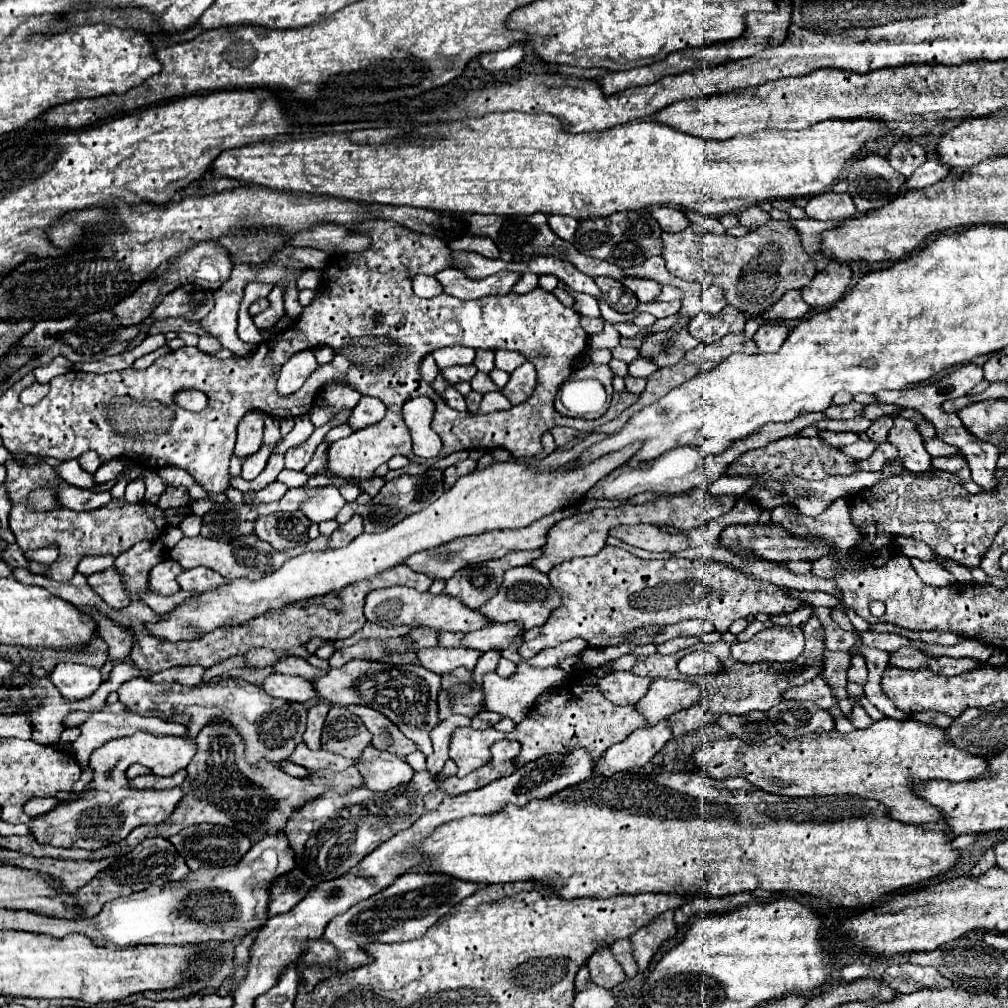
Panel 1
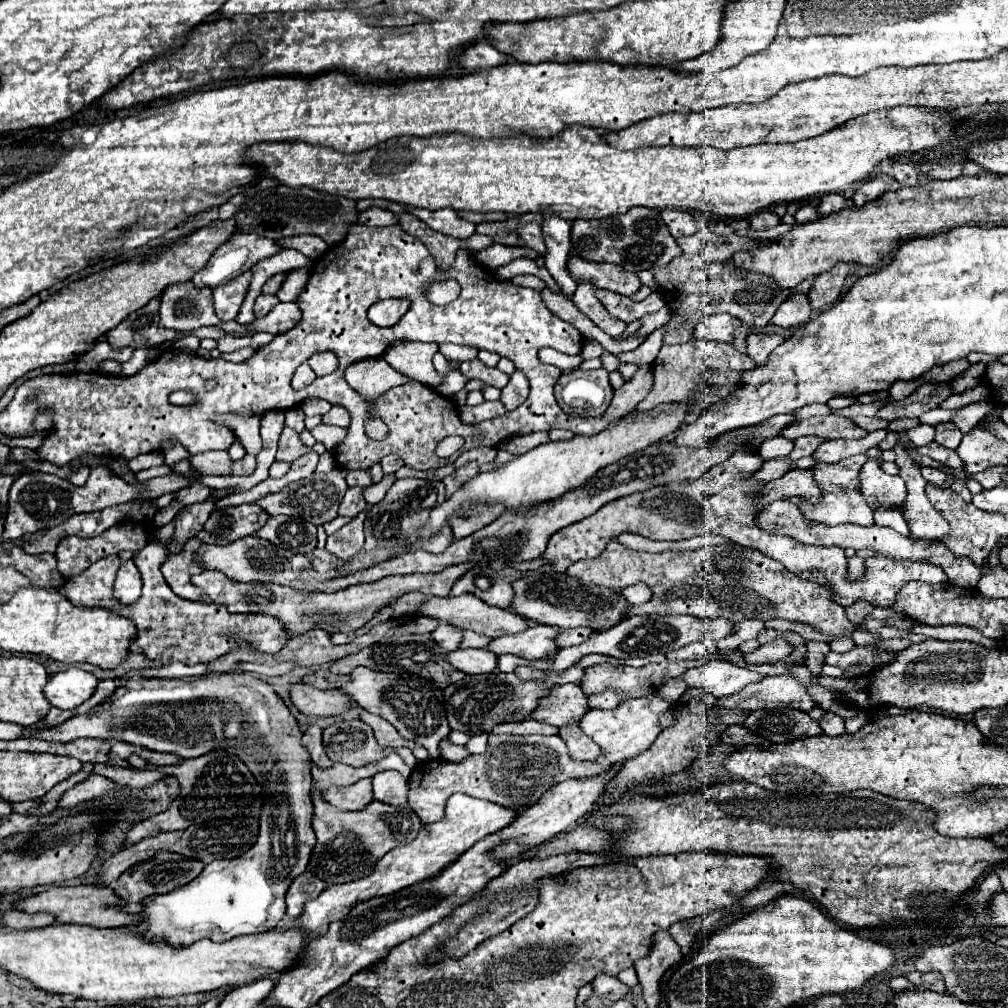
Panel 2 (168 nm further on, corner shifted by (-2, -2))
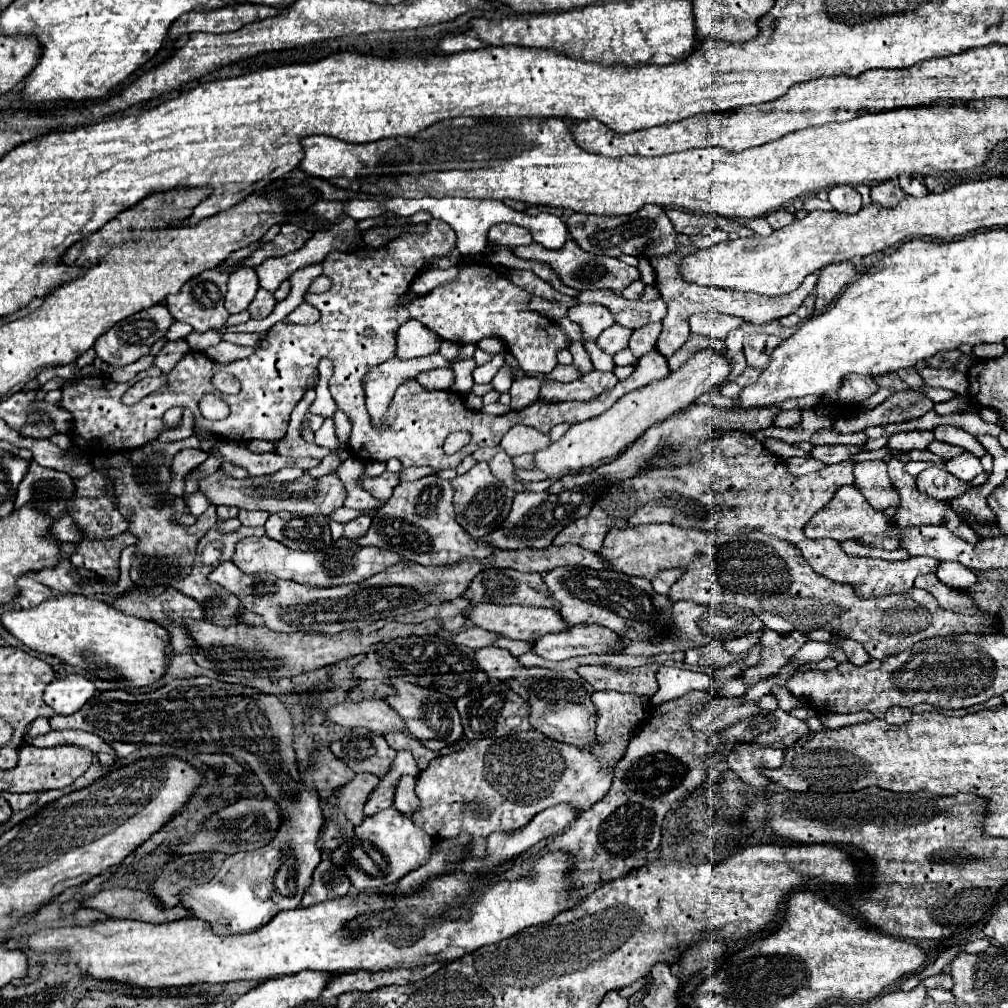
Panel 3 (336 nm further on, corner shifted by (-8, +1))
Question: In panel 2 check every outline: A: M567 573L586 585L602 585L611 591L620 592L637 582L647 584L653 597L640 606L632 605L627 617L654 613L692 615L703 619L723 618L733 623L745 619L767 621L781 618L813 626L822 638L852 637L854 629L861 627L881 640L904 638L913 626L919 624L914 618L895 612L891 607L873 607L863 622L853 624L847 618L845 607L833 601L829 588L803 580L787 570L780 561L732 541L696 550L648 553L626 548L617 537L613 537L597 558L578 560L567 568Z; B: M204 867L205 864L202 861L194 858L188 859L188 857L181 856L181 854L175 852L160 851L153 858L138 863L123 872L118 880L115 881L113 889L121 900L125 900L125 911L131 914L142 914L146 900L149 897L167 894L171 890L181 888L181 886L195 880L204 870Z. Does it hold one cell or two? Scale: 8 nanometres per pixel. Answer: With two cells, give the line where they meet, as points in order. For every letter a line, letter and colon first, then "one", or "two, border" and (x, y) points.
A: one
B: one

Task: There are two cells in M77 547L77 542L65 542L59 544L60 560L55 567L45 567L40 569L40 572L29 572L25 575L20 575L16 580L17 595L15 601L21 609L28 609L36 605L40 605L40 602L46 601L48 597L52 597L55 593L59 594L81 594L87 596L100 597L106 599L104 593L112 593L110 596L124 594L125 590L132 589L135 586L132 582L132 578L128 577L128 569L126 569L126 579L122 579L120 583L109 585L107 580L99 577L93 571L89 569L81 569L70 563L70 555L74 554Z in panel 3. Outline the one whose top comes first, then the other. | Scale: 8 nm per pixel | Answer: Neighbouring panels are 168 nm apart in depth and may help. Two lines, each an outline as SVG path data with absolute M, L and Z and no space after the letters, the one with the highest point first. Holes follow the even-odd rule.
M65 542L59 544L60 550L60 560L56 564L55 567L45 567L40 569L40 572L33 572L33 577L35 581L42 583L45 587L49 587L52 590L55 590L56 593L59 594L81 594L87 596L95 596L100 597L102 599L106 599L107 596L104 596L104 593L112 593L110 596L124 594L125 590L132 589L135 586L134 582L132 582L132 578L128 577L128 569L126 569L126 579L122 579L120 583L116 583L113 585L109 585L107 580L99 577L93 571L89 571L89 569L81 569L70 563L70 555L74 554L74 551L77 547L77 542Z
M31 572L20 575L16 580L16 585L17 595L15 601L21 609L40 605L40 602L46 601L48 597L52 597L56 593L55 590L35 581Z

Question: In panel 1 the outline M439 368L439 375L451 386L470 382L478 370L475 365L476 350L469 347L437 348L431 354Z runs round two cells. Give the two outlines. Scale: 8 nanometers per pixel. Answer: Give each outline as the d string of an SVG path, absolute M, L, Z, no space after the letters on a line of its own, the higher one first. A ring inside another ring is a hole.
M444 347L437 348L431 354L439 371L450 366L470 366L475 363L476 350L469 347Z
M475 363L470 366L450 366L439 371L440 377L446 380L451 386L456 386L460 382L470 382L476 376L478 370Z

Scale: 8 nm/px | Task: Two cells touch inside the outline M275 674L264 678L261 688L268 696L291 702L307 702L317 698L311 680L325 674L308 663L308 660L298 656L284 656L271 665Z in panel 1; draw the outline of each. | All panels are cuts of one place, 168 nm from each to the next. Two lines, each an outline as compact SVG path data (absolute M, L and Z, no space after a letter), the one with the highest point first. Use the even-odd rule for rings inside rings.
M284 656L271 665L275 673L300 676L308 681L319 678L325 674L324 670L319 670L308 663L308 660L298 656Z
M273 673L264 678L261 688L272 698L291 700L296 703L305 703L312 698L317 698L311 681L300 676Z

